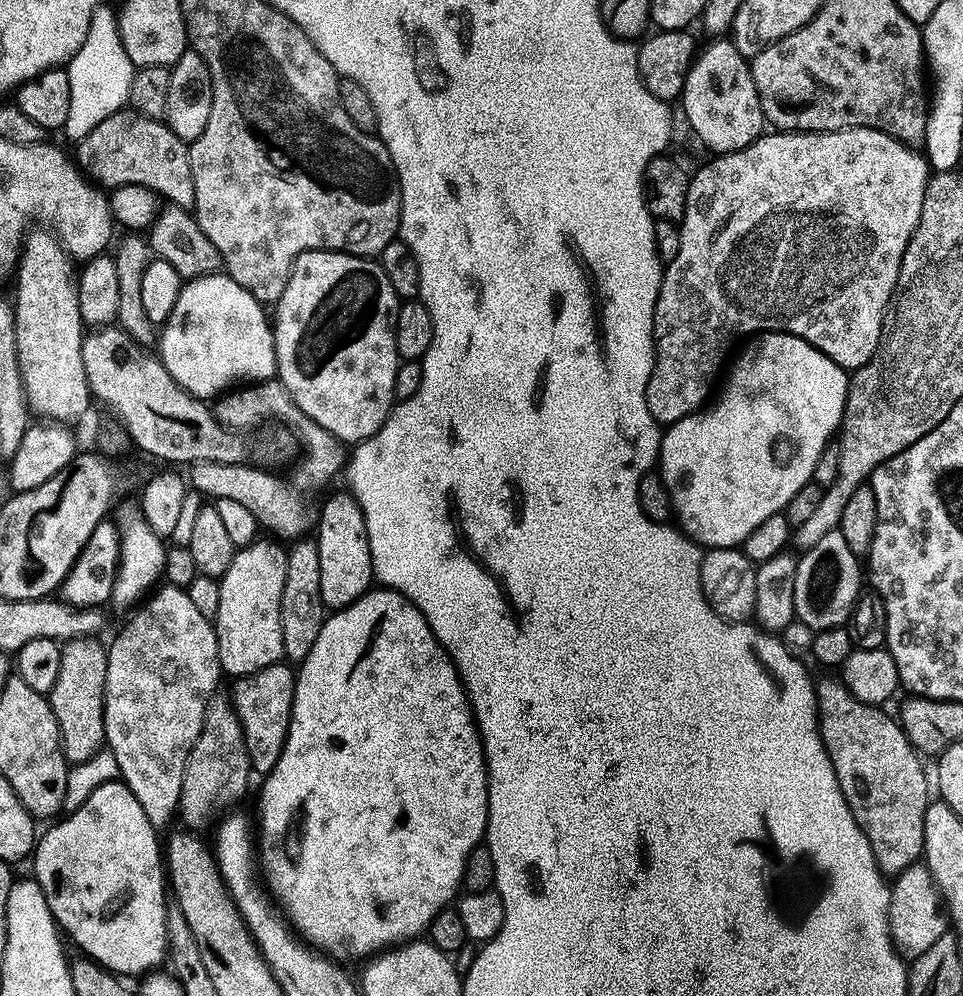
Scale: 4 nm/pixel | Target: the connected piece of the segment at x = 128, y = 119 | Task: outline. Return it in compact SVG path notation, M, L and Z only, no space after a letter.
M121 110L99 122L75 145L74 160L89 181L105 189L121 188L123 184L146 186L157 197L165 196L169 205L192 210L196 199L188 149L185 140L178 138L163 119Z

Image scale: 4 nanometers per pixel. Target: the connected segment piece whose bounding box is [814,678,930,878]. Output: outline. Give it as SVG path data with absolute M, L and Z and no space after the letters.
M843 679L836 680L819 680L815 681L816 689L816 715L820 722L820 737L826 746L826 754L830 758L830 762L834 766L834 774L838 778L838 786L842 790L842 794L846 798L846 802L850 806L850 814L854 814L854 822L858 822L858 826L862 830L862 834L870 842L870 850L874 854L877 866L884 873L885 877L895 878L899 872L906 870L914 863L917 863L924 855L924 815L930 803L930 795L928 796L928 784L930 788L930 776L924 773L924 768L920 765L922 761L921 753L912 747L910 741L906 738L906 734L900 729L899 723L895 719L892 720L884 713L883 707L867 704L862 702L857 696L845 686Z

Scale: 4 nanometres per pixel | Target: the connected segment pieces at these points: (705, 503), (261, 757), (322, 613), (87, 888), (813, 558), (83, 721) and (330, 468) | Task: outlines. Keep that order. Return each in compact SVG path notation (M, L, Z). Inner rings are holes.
M766 332L757 335L748 343L752 342L753 344L748 344L741 350L736 361L735 359L731 361L732 369L728 372L728 381L725 382L720 397L701 407L699 412L692 412L686 418L667 425L660 438L658 474L664 480L666 490L670 494L675 523L679 525L684 535L691 536L697 544L708 550L743 545L744 539L756 527L762 526L762 522L766 522L770 514L784 512L790 498L794 498L794 494L798 494L798 490L802 490L802 486L806 486L812 480L812 471L818 462L818 454L822 454L824 447L837 435L840 419L844 417L844 403L850 383L849 373L845 369L839 368L829 356L822 354L812 344L807 344L801 336L792 336L788 332Z
M284 662L271 664L254 674L239 677L233 683L236 685L233 686L232 692L230 691L232 706L236 710L236 714L240 719L240 725L244 731L244 741L246 742L248 757L252 763L252 770L256 774L266 774L270 770L274 770L274 766L284 749L284 739L292 721L292 703L296 693L296 672L293 669L288 669L287 666L289 667Z
M300 538L291 546L293 548L287 549L286 582L282 586L280 603L282 646L289 661L303 662L310 650L314 650L314 642L318 642L318 634L326 619L326 609L322 602L322 570L318 566L318 546L315 539Z
M109 782L98 786L88 794L88 797L84 799L80 808L71 809L67 815L68 817L65 820L62 820L63 818L57 819L55 821L57 824L45 836L43 833L37 839L34 855L30 860L30 865L32 864L33 870L36 871L32 871L34 879L38 886L41 887L42 894L45 896L49 910L52 911L54 920L64 932L65 930L68 931L69 938L84 951L81 953L85 957L95 960L97 964L107 968L113 974L119 974L121 977L136 976L139 972L144 974L149 970L155 969L157 967L155 964L160 959L165 959L168 947L168 912L166 909L166 899L164 900L164 890L166 894L166 869L165 861L162 859L162 840L158 835L157 828L151 824L141 803L134 798L134 794L130 792L123 782Z
M837 530L824 535L816 545L803 549L802 555L796 561L795 619L812 628L813 633L847 625L852 607L862 591L860 580L862 584L861 561L851 552L843 534Z
M90 636L63 641L58 682L46 696L57 719L61 749L72 766L86 762L105 747L103 712L108 649L98 641Z
M278 378L263 382L248 382L227 394L221 395L215 401L214 411L216 419L225 428L233 430L248 430L244 428L252 428L255 424L260 423L263 425L268 421L279 422L283 427L289 429L292 435L296 437L300 451L298 459L295 461L297 464L294 484L297 489L303 490L305 493L307 493L306 491L316 492L319 488L326 487L345 467L345 445L334 434L330 434L330 430L322 430L322 426L318 426L318 422L314 422L308 417L292 401L286 386Z

